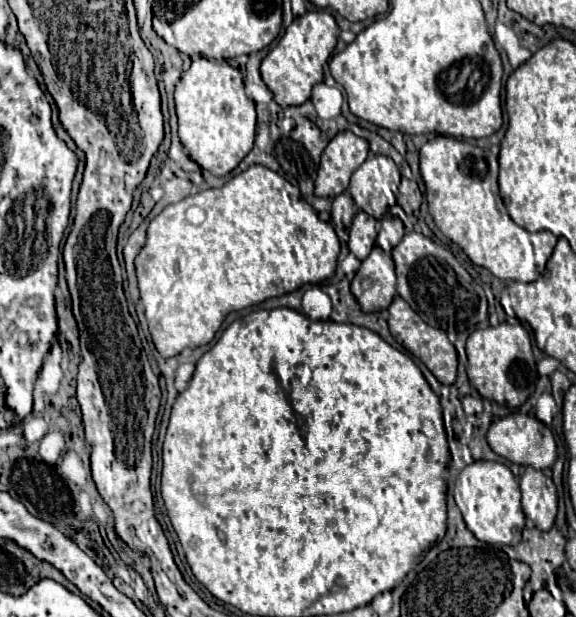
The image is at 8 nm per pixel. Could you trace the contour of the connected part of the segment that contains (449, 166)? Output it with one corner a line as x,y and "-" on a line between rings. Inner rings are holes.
448,136
428,140
420,148
420,172
426,184
428,208
442,234
456,242
474,264
484,266
500,280
534,282
544,272
558,238
548,230
530,234
512,222
499,194
499,152
499,145
484,154
482,148

